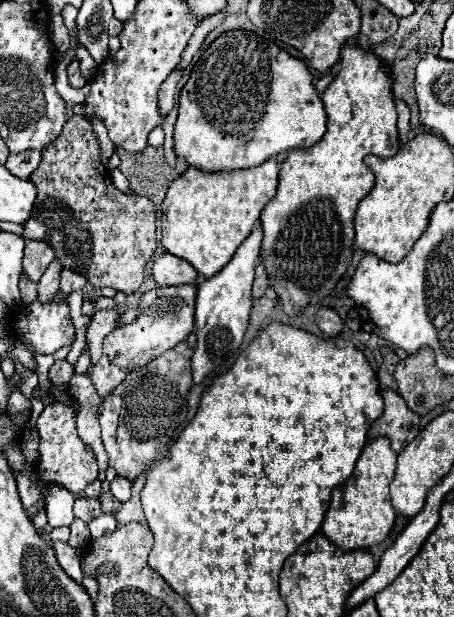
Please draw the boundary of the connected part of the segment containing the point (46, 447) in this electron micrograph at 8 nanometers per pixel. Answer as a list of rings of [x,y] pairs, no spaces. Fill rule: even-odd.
[[[49,401],[45,403],[43,411],[39,413],[35,427],[39,433],[39,463],[37,463],[37,477],[39,477],[39,491],[41,491],[41,499],[35,507],[27,509],[29,517],[35,517],[35,513],[39,509],[43,509],[45,505],[45,491],[49,485],[59,485],[65,487],[71,493],[81,493],[85,491],[85,487],[97,479],[97,459],[95,453],[91,451],[91,447],[87,447],[81,437],[77,435],[77,427],[75,427],[75,419],[77,419],[77,409],[67,403],[67,401]]]

